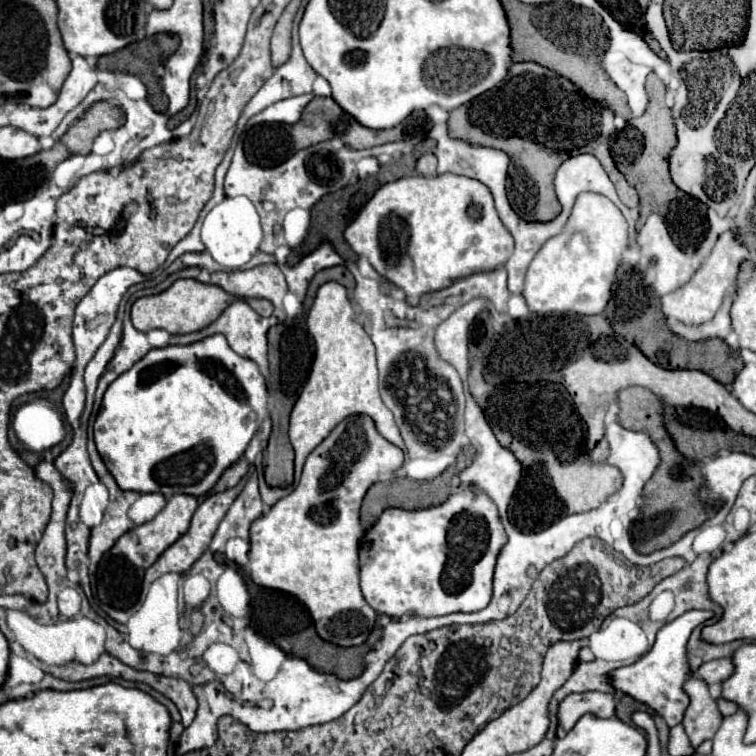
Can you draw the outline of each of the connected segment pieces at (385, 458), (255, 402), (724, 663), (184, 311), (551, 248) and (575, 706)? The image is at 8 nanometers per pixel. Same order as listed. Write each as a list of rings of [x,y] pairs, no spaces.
[[[352,415],[344,419],[306,459],[300,483],[296,489],[280,499],[266,515],[258,517],[250,527],[250,561],[244,567],[256,585],[278,589],[296,595],[310,609],[318,635],[340,647],[362,645],[376,623],[376,611],[364,601],[358,581],[358,549],[364,529],[358,513],[360,503],[380,473],[388,475],[402,467],[404,453],[388,443],[366,415]]]
[[[212,335],[212,337],[206,337],[206,339],[192,343],[192,345],[170,345],[170,347],[162,347],[162,349],[152,349],[140,361],[136,361],[126,373],[122,373],[118,379],[114,379],[104,393],[102,407],[100,407],[98,417],[94,421],[94,443],[98,447],[98,453],[104,461],[106,469],[110,469],[110,473],[116,479],[120,489],[136,491],[136,493],[162,493],[166,499],[170,499],[172,495],[178,495],[178,493],[206,495],[212,491],[212,487],[216,485],[220,475],[230,465],[234,465],[236,461],[242,459],[250,439],[254,437],[254,433],[258,431],[260,423],[266,417],[268,417],[268,391],[266,391],[266,381],[264,381],[258,365],[254,361],[244,359],[238,353],[234,353],[230,349],[226,337]]]
[[[730,657],[708,661],[698,669],[698,677],[702,677],[708,685],[712,683],[722,683],[734,673],[734,663]]]
[[[178,279],[166,291],[138,299],[132,305],[132,323],[144,333],[152,329],[164,329],[172,335],[186,335],[206,329],[206,325],[214,323],[230,303],[232,297],[218,285],[204,285],[194,279]]]
[[[582,193],[564,231],[548,239],[530,263],[522,291],[528,309],[532,313],[602,313],[610,301],[610,287],[622,249],[626,249],[628,225],[622,225],[622,219],[624,215],[610,199],[596,193]]]
[[[598,691],[572,693],[562,701],[558,711],[558,721],[564,731],[570,731],[582,715],[590,713],[596,717],[612,717],[614,709],[616,709],[616,695],[598,693]]]

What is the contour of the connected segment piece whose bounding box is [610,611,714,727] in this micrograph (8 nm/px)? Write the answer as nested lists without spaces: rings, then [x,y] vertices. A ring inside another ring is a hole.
[[[686,611],[684,615],[666,623],[658,631],[654,647],[642,659],[638,659],[636,663],[632,663],[628,667],[620,667],[614,673],[610,673],[614,689],[634,697],[636,701],[646,703],[648,707],[652,707],[658,715],[664,717],[668,727],[678,725],[682,721],[688,705],[690,705],[690,697],[684,691],[684,683],[690,677],[690,663],[688,663],[686,645],[688,645],[692,631],[696,627],[704,625],[712,617],[714,617],[714,613],[710,613],[710,611]]]

